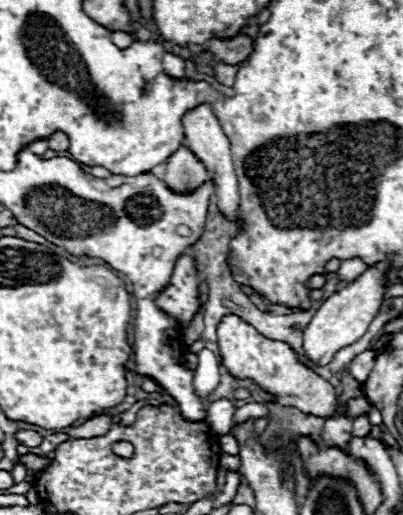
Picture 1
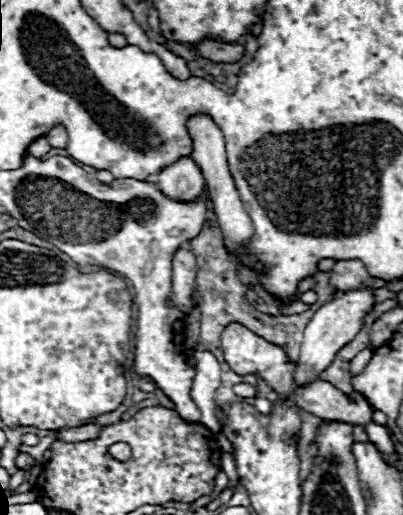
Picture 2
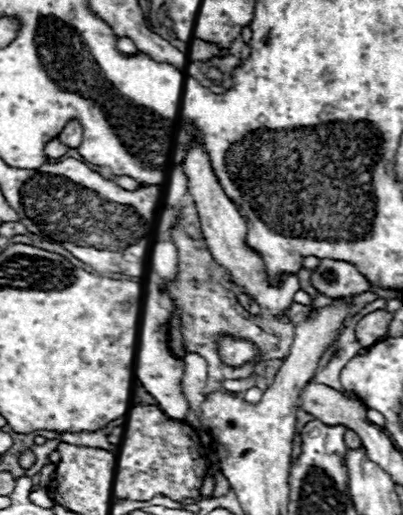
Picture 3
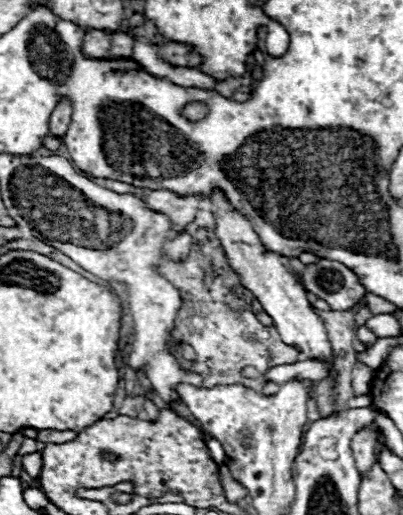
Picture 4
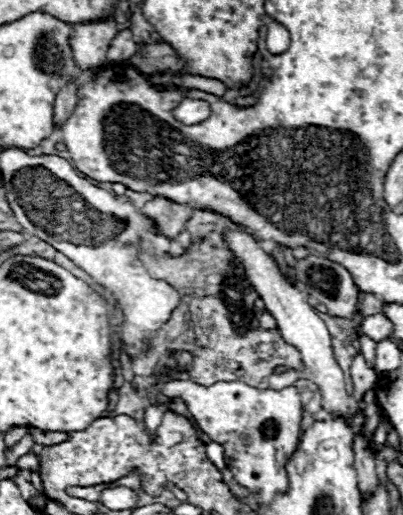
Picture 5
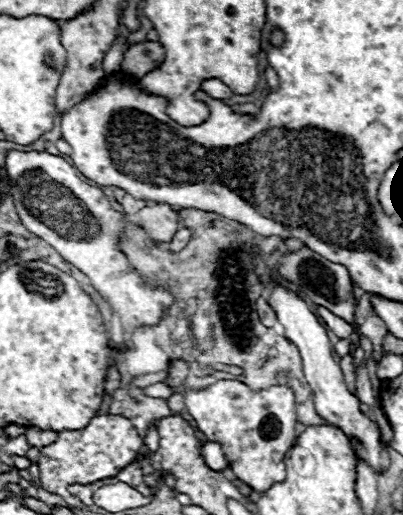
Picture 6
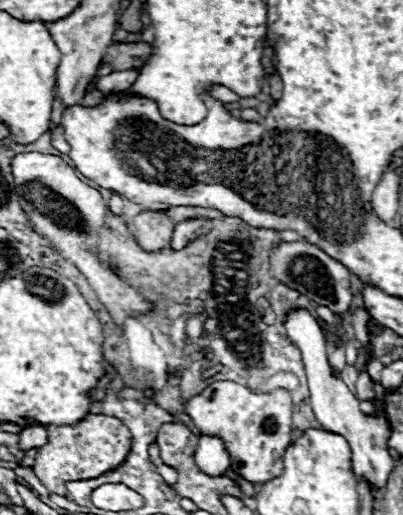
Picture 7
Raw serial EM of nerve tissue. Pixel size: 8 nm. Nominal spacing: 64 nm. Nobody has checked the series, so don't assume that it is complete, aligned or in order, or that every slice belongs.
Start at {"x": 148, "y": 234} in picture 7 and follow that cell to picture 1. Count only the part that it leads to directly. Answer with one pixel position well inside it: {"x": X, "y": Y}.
{"x": 184, "y": 171}

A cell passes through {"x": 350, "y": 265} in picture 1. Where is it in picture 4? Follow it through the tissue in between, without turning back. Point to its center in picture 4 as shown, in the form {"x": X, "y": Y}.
{"x": 341, "y": 288}

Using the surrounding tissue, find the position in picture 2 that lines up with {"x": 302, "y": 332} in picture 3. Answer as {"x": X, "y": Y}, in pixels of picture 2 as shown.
{"x": 310, "y": 334}

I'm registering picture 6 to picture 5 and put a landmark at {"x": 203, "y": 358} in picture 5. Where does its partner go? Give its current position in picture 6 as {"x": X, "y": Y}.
{"x": 203, "y": 358}

